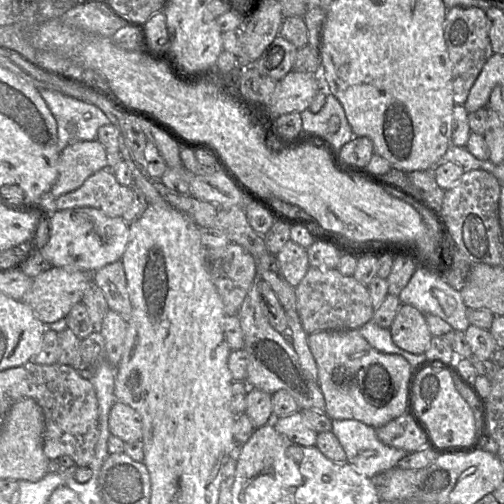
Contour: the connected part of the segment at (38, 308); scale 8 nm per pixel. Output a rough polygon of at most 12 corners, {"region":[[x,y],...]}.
{"region":[[51,267],[21,301],[39,320],[64,319],[92,273]]}

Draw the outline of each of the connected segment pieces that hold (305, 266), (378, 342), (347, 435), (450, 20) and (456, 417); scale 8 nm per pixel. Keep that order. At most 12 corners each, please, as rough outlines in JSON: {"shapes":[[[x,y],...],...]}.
{"shapes":[[[289,240],[276,256],[298,286],[310,268],[307,249]],[[367,322],[358,330],[374,349],[400,355],[412,367],[427,358],[394,343],[390,330]],[[332,420],[332,430],[358,473],[372,479],[408,453],[383,444],[376,429]],[[448,8],[454,101],[464,105],[494,54],[486,11]],[[418,368],[410,403],[436,445],[473,440],[477,411],[446,370]]]}

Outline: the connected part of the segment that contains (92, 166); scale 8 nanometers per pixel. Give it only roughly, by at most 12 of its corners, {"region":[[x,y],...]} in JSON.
{"region":[[78,141],[61,153],[51,188],[57,199],[107,166],[98,141]]}

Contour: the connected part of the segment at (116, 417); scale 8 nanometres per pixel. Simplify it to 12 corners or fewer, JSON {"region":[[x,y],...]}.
{"region":[[116,402],[108,418],[112,435],[142,440],[142,420],[131,406]]}

